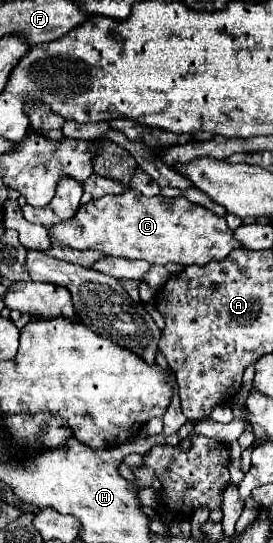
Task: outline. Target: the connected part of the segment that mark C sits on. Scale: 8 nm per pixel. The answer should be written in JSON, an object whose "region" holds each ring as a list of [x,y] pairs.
{"region":[[[132,189],[120,195],[92,199],[86,205],[80,205],[74,217],[52,225],[48,231],[50,239],[72,249],[98,249],[108,257],[144,259],[152,265],[166,265],[170,261],[182,265],[206,265],[224,259],[232,249],[240,247],[232,237],[226,219],[214,215],[210,209],[188,201],[186,197],[144,197]]]}

